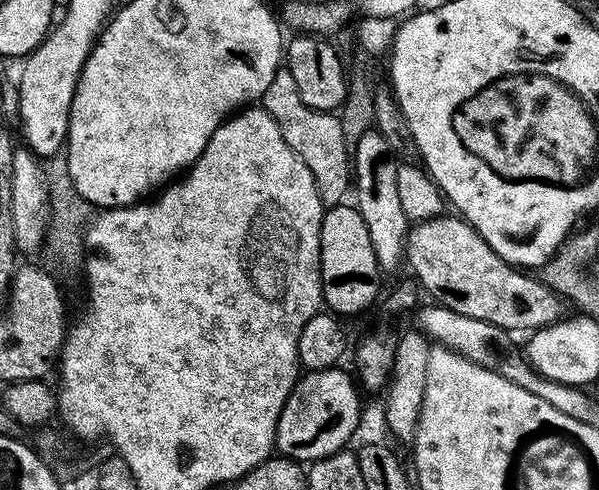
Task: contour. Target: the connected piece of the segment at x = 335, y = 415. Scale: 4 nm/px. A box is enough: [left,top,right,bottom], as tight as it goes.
[275,366,362,461]

